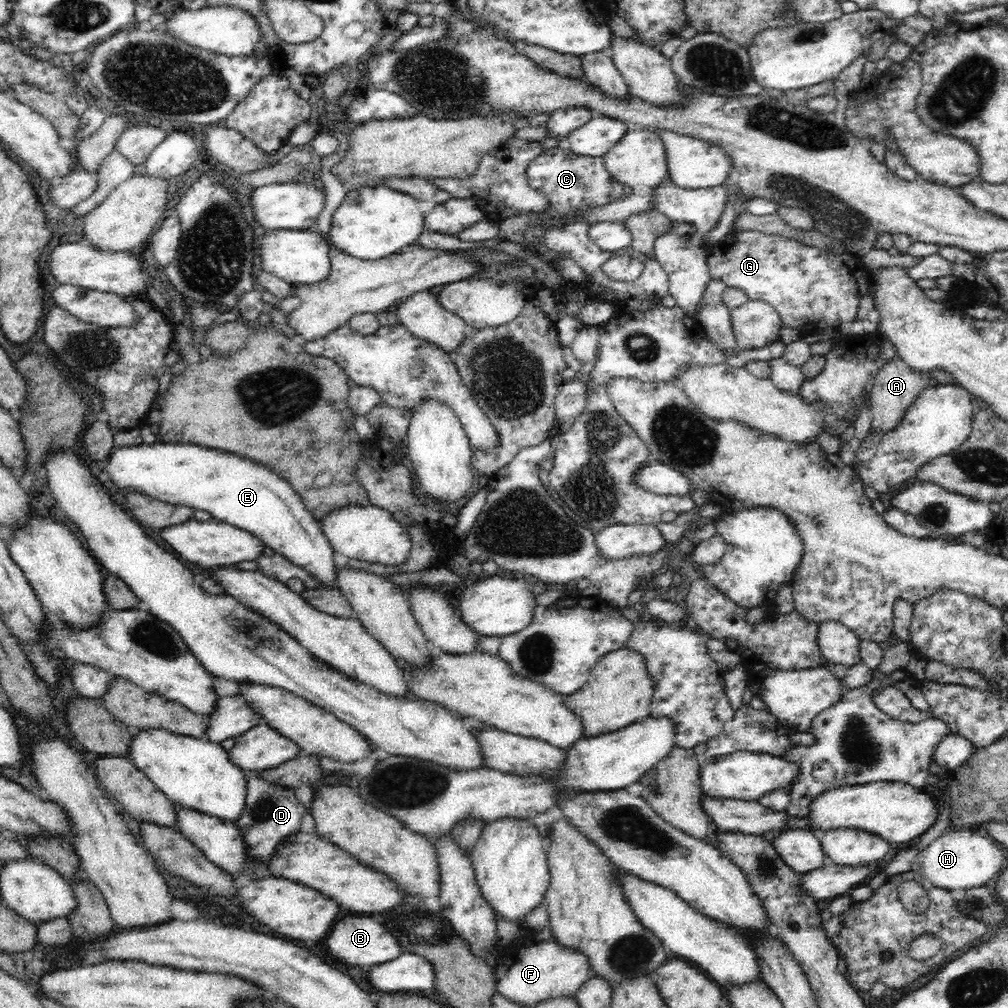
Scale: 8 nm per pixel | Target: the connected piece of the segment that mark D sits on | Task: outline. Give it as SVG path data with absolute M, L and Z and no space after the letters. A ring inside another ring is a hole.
M261 771L247 772L246 809L242 817L235 823L241 829L242 835L249 846L249 853L255 858L270 861L277 849L290 836L301 832L302 818L308 816L309 810L298 802L294 787L286 787L264 779Z

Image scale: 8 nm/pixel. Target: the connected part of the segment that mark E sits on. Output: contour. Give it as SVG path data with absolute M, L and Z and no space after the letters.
M142 442L136 446L116 446L107 460L108 464L103 471L111 475L110 480L121 490L140 491L153 499L170 504L185 504L195 509L205 510L211 518L234 524L236 527L254 533L266 543L267 547L284 555L292 563L306 568L312 577L318 577L322 586L328 588L336 586L334 549L322 530L321 519L306 508L296 489L270 466L234 453L222 452L216 448L164 442L155 442L151 445Z

